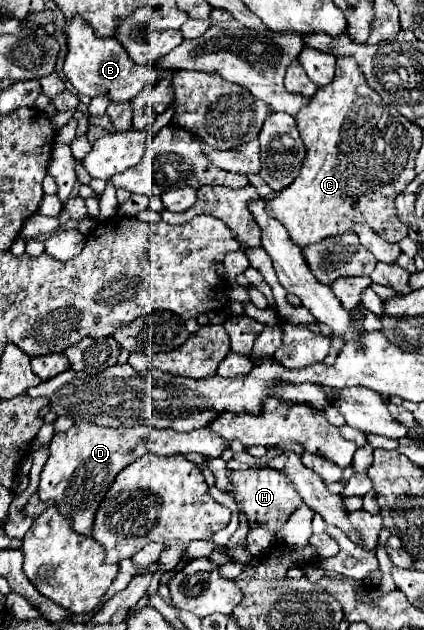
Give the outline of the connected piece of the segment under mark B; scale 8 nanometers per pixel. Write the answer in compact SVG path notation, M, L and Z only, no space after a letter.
M76 16L64 24L64 34L66 34L66 42L68 42L64 74L72 82L72 86L84 96L92 98L98 94L106 94L114 102L128 102L134 96L138 96L146 84L156 82L156 78L158 78L154 66L134 64L116 38L94 36L92 28L80 16Z

